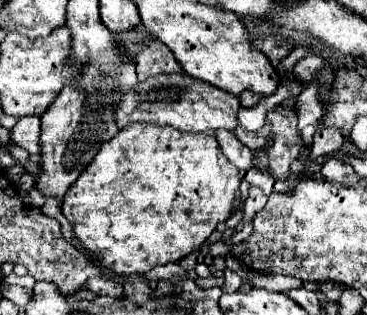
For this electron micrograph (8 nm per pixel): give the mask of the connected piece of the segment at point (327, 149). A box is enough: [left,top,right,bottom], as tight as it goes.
[310,129,344,159]

